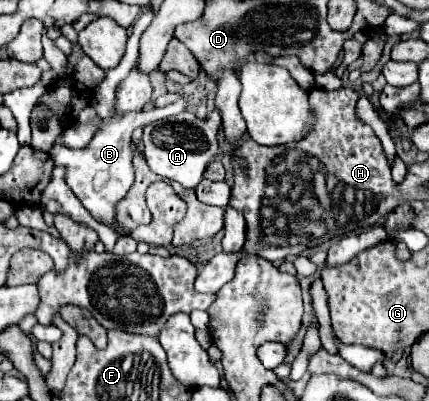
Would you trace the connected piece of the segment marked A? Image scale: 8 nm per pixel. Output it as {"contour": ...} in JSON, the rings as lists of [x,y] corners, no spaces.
{"contour":[[[218,110],[212,116],[198,118],[192,112],[180,112],[166,120],[152,122],[144,128],[142,144],[144,144],[144,158],[154,174],[166,178],[170,182],[178,182],[184,188],[196,188],[202,180],[206,166],[218,154],[218,128],[220,128],[220,114]]]}

